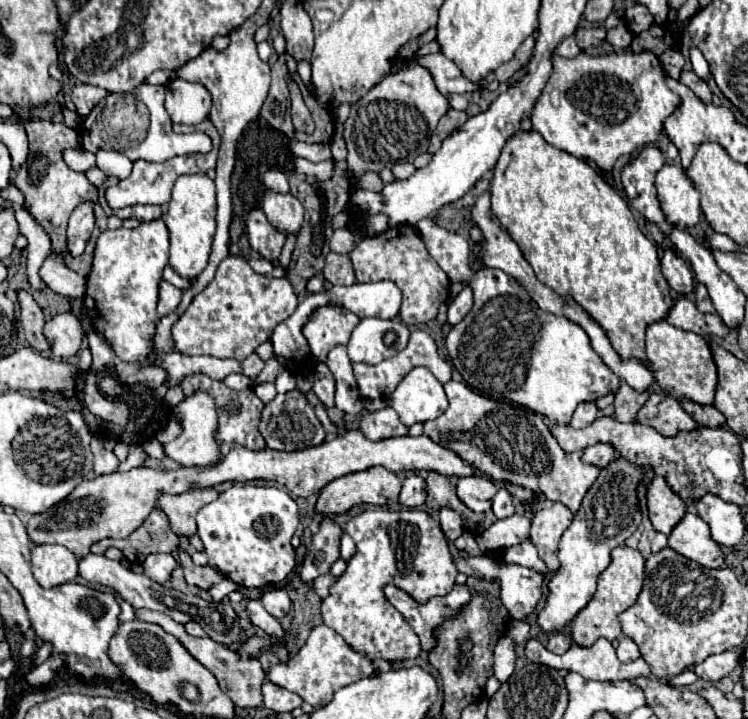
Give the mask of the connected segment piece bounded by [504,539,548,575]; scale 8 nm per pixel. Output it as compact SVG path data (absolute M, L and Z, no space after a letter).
M530 539L522 541L520 545L514 545L514 547L504 549L504 561L530 567L530 569L534 569L534 571L538 571L538 573L544 573L544 575L548 573L546 563L540 559L538 549L534 547L534 543L532 543Z

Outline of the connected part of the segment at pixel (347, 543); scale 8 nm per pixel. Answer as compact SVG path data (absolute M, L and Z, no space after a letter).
M342 535L342 545L340 545L340 557L344 559L344 561L348 561L352 555L356 553L356 545L354 545L354 541L350 539L350 535Z

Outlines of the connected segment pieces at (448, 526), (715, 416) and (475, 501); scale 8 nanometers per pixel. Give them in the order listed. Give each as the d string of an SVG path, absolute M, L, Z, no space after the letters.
M448 507L440 509L440 525L442 525L444 535L450 541L456 541L464 533L464 521L462 521L462 517L456 511L448 509Z
M680 399L680 407L684 407L684 411L688 411L700 425L706 427L718 427L724 425L724 415L720 411L716 411L716 407L712 405L698 405L690 399Z
M462 477L458 481L458 497L460 501L472 509L474 513L484 513L492 506L492 497L496 495L498 485L488 481L486 477Z

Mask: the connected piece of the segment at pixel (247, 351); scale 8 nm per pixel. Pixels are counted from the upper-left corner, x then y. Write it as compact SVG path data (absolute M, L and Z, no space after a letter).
M228 255L218 265L214 279L206 285L206 289L202 293L198 293L192 299L186 313L176 321L176 325L172 327L172 337L174 337L176 349L180 353L186 353L186 355L212 355L212 357L218 357L218 359L234 357L238 361L244 361L248 355L252 355L256 351L258 345L262 345L264 341L270 339L270 333L274 331L274 327L280 321L288 319L294 313L296 305L298 305L298 299L296 299L294 287L292 287L288 277L276 279L276 277L258 275L244 257Z

